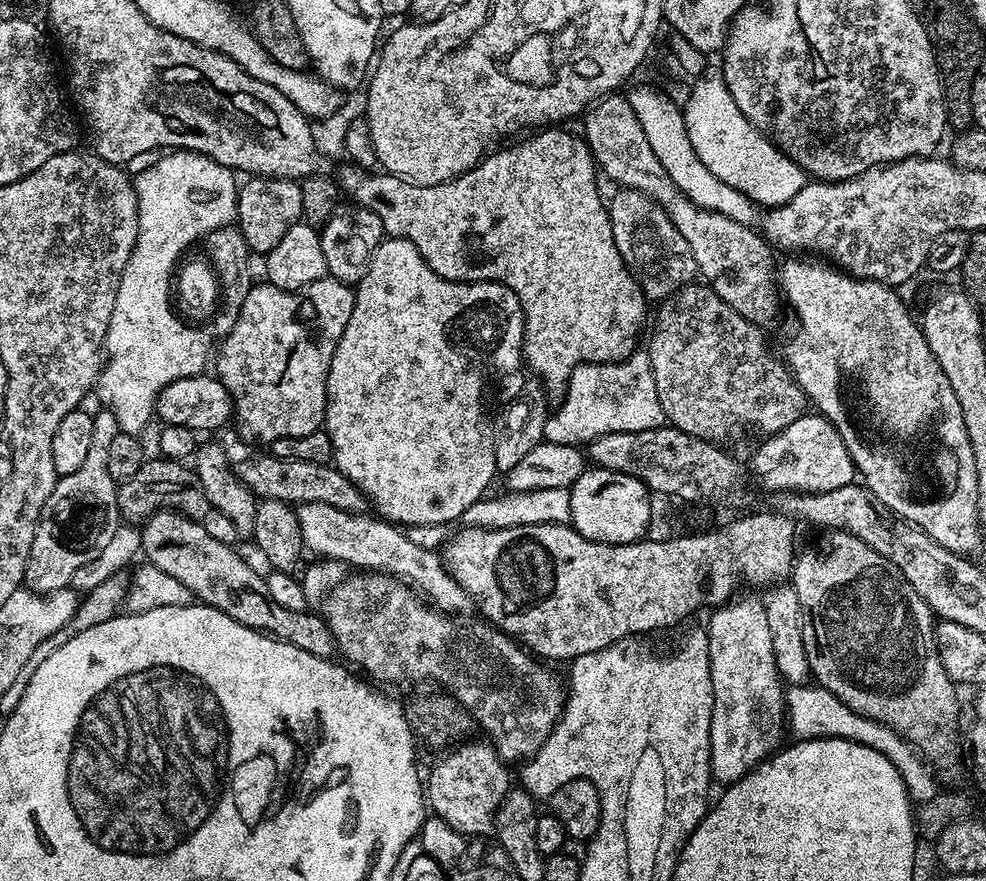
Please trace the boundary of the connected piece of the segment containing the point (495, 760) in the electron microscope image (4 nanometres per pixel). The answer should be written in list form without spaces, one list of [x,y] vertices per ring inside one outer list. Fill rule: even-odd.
[[[468,742],[457,743],[451,751],[444,754],[449,754],[449,756],[442,757],[440,765],[438,765],[429,776],[427,773],[426,804],[431,811],[433,808],[433,810],[436,811],[433,813],[435,813],[439,819],[445,820],[454,831],[460,833],[460,835],[465,838],[473,838],[472,836],[480,836],[483,832],[491,833],[493,831],[496,823],[496,811],[500,808],[501,802],[510,791],[510,785],[508,785],[509,765],[500,759],[500,755],[496,753],[491,743],[464,743]]]

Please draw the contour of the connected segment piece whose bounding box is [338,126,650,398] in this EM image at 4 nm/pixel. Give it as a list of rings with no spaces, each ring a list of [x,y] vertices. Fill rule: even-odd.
[[[552,126],[547,130],[537,131],[529,140],[521,144],[512,144],[509,148],[497,147],[489,151],[479,164],[464,172],[461,176],[455,176],[453,180],[447,180],[438,186],[418,186],[411,184],[409,180],[403,180],[400,176],[390,176],[380,170],[359,168],[352,162],[346,163],[344,169],[338,175],[338,183],[345,193],[353,196],[359,207],[378,214],[385,233],[389,237],[400,236],[403,240],[414,242],[422,254],[422,258],[430,267],[439,274],[443,280],[455,280],[457,282],[495,282],[505,284],[510,290],[514,290],[516,297],[520,299],[520,305],[524,311],[524,351],[522,360],[530,369],[531,375],[539,379],[544,386],[544,391],[549,397],[563,397],[568,389],[568,379],[572,371],[580,364],[617,364],[619,360],[627,360],[633,352],[637,351],[640,340],[640,331],[644,328],[644,319],[648,316],[649,301],[644,295],[644,289],[640,287],[639,280],[629,272],[624,259],[618,254],[612,223],[608,217],[608,204],[600,197],[600,188],[596,185],[598,169],[596,160],[592,157],[592,151],[588,149],[587,140],[579,135],[571,136],[560,126]]]

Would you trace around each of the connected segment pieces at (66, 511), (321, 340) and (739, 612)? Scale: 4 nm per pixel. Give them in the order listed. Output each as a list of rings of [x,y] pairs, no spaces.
[[[111,410],[103,411],[93,415],[94,442],[90,442],[90,451],[86,453],[82,466],[78,466],[74,474],[57,479],[50,498],[46,498],[46,506],[42,506],[40,511],[23,582],[23,587],[40,596],[69,587],[75,572],[102,554],[110,538],[114,538],[114,530],[122,523],[116,501],[118,484],[108,469],[110,442],[114,442],[120,427]]]
[[[325,278],[315,280],[312,284],[307,284],[299,292],[287,292],[281,288],[275,288],[274,285],[267,282],[257,283],[246,294],[246,302],[240,311],[238,322],[234,330],[230,330],[228,336],[223,337],[220,348],[220,357],[215,357],[214,369],[215,375],[226,386],[226,390],[232,395],[232,406],[234,409],[234,425],[240,431],[240,436],[244,440],[261,440],[264,446],[271,445],[273,440],[278,438],[290,438],[291,436],[301,436],[317,431],[324,422],[324,407],[328,404],[328,371],[330,362],[334,358],[334,350],[342,338],[342,330],[346,330],[346,322],[350,322],[350,314],[354,310],[356,293],[349,285],[340,280]]]
[[[744,596],[741,600],[737,598],[729,599],[727,602],[719,605],[716,612],[708,620],[708,640],[706,647],[708,649],[708,665],[710,666],[710,682],[712,683],[712,697],[714,706],[710,714],[710,762],[712,763],[712,780],[720,783],[720,786],[727,786],[740,780],[747,772],[752,771],[761,760],[768,759],[773,752],[781,747],[780,735],[785,735],[786,724],[782,719],[782,709],[786,704],[786,688],[782,683],[782,677],[779,670],[776,669],[774,662],[774,646],[770,642],[770,626],[766,626],[766,610],[764,609],[763,599],[752,596]]]

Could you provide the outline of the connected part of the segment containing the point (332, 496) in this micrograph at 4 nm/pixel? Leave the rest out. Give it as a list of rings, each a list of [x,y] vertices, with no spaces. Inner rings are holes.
[[[271,454],[252,456],[249,460],[236,460],[236,477],[244,483],[252,495],[260,500],[281,500],[293,506],[310,502],[326,502],[326,506],[338,506],[340,510],[364,514],[369,511],[368,497],[346,474],[332,464],[315,464],[278,458]]]

